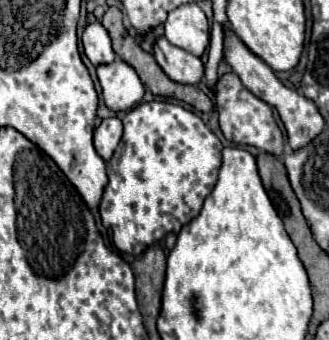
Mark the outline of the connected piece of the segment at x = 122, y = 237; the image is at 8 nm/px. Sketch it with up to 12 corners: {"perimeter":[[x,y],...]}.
{"perimeter":[[169,101],[123,115],[101,223],[141,255],[197,217],[223,145]]}

